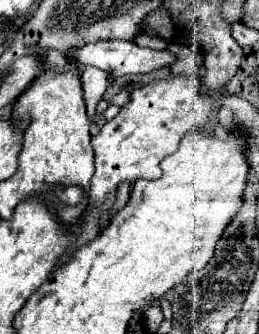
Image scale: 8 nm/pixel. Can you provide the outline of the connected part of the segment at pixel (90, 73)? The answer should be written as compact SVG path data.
M83 68L81 82L83 82L85 104L87 104L87 116L93 120L95 106L103 98L105 88L107 88L107 74L103 70L97 70L97 68Z

